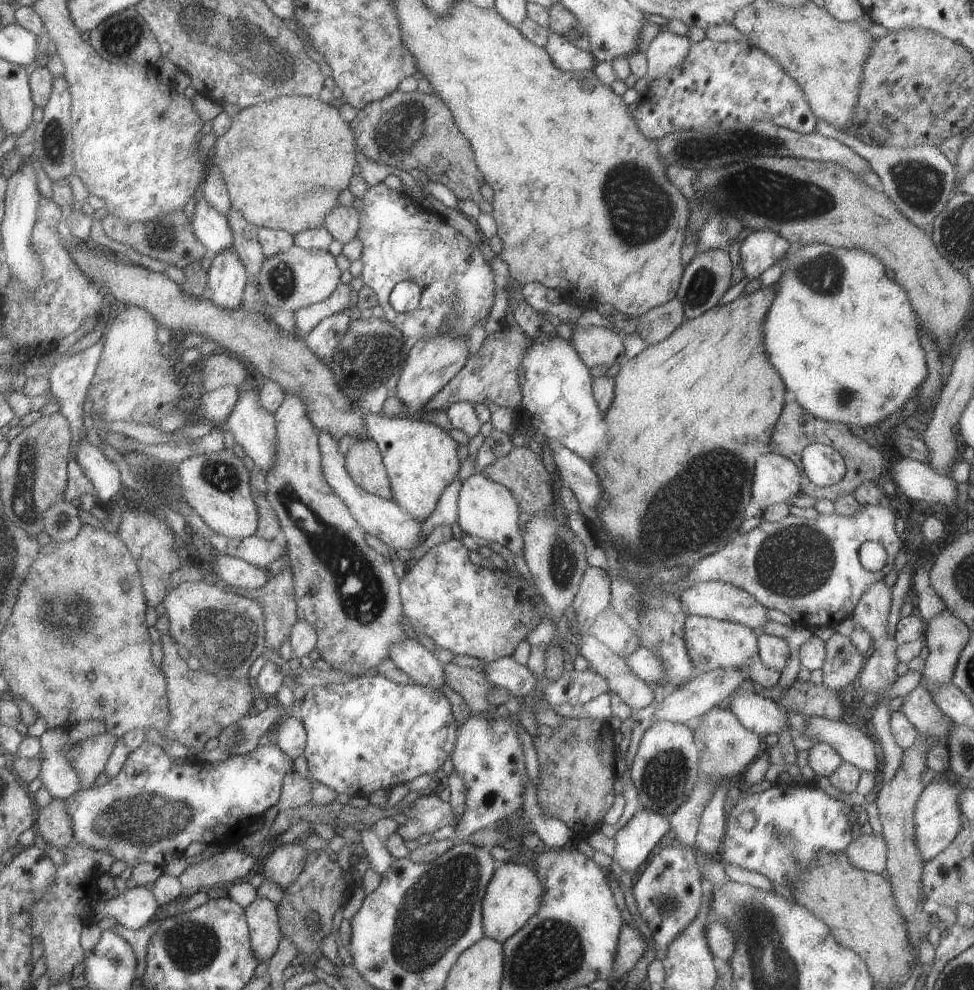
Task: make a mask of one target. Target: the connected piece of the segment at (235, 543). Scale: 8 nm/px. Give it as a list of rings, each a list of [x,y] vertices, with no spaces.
[[[212,534],[208,544],[217,552],[242,558],[265,570],[268,564],[288,554],[287,544],[280,544],[275,538],[264,540],[256,534],[246,538],[228,538],[222,534]]]

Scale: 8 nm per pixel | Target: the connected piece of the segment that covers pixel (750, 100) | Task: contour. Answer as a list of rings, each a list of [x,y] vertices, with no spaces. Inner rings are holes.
[[[704,38],[691,42],[686,60],[672,68],[668,74],[660,76],[650,84],[649,90],[641,94],[633,112],[638,130],[648,140],[658,140],[674,132],[708,132],[708,130],[740,130],[745,124],[754,122],[759,117],[769,118],[776,124],[800,134],[810,134],[816,128],[817,118],[802,92],[800,84],[764,50],[751,46],[745,40],[716,41]]]

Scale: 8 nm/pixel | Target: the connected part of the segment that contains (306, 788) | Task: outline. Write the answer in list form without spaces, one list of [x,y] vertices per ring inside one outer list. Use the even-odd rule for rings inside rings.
[[[297,770],[288,772],[284,776],[281,795],[277,802],[278,811],[292,810],[308,804],[312,800],[312,779],[302,778],[302,774]]]

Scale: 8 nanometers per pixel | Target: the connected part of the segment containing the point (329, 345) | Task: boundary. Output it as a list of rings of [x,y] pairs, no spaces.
[[[351,311],[334,312],[328,318],[319,322],[310,334],[304,338],[306,346],[325,363],[330,362],[338,350],[338,342],[342,340],[344,332],[348,330]]]

